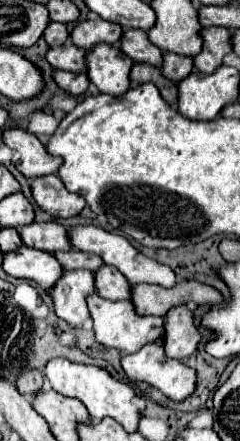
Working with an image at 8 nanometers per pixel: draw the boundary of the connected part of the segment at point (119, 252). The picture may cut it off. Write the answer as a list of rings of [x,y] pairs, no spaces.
[[[79,225],[79,227],[73,227],[69,231],[69,241],[71,241],[73,249],[95,253],[95,255],[99,255],[103,259],[103,263],[117,267],[131,285],[137,285],[137,283],[155,283],[155,285],[161,285],[161,287],[173,287],[177,283],[175,273],[171,271],[171,267],[161,265],[161,263],[145,257],[125,237],[115,235],[115,233],[107,233],[101,227],[95,227],[95,225]]]

